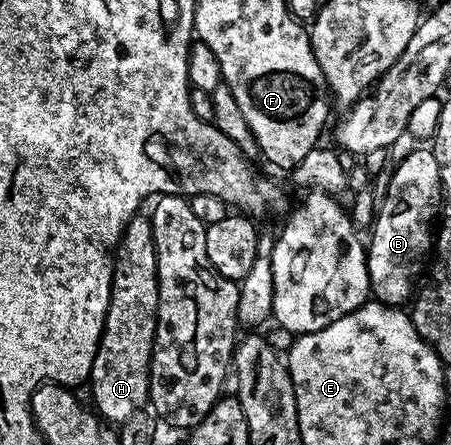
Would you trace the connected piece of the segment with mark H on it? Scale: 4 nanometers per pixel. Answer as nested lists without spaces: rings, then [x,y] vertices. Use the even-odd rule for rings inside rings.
[[[138,214],[126,224],[121,246],[113,257],[111,298],[103,334],[87,388],[93,391],[92,407],[110,425],[119,426],[131,414],[142,411],[149,404],[149,367],[157,329],[159,306],[159,278],[157,251],[153,241],[153,222],[148,215]]]

